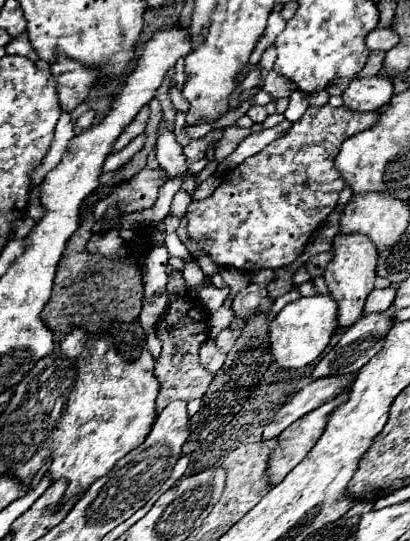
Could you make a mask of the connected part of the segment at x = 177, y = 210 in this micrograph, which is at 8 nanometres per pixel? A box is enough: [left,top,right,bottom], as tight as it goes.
[170,192,192,218]

